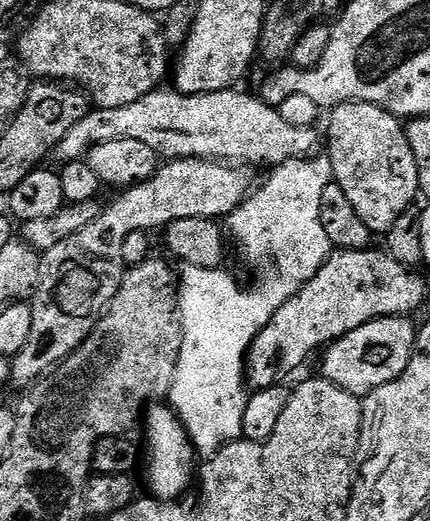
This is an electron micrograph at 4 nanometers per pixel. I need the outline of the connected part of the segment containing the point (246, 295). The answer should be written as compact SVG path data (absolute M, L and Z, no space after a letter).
M305 157L303 159L291 159L280 164L271 172L272 175L260 188L253 190L248 198L241 203L238 209L234 209L231 215L227 216L226 227L238 242L244 246L244 255L248 258L248 267L252 270L252 284L249 287L243 287L238 280L232 275L227 275L224 269L198 269L198 265L184 265L178 271L178 314L180 317L180 329L183 331L182 349L180 356L176 362L176 376L172 381L172 389L170 392L170 406L176 412L176 416L180 418L180 424L186 429L188 439L192 442L193 448L200 457L211 457L221 451L227 443L237 442L243 436L242 421L246 417L246 405L250 394L249 388L246 386L246 376L244 374L244 360L248 357L248 350L254 341L254 337L258 337L258 333L262 333L262 329L266 329L266 325L270 321L270 317L274 317L274 313L278 309L282 309L282 305L286 301L290 301L290 297L294 297L302 289L302 285L306 285L306 281L310 281L310 277L314 277L314 273L318 273L318 269L322 269L322 265L328 260L328 256L332 254L334 248L330 237L326 237L326 229L322 229L322 221L320 220L320 206L322 205L322 189L326 189L328 183L333 182L332 166L326 157Z

